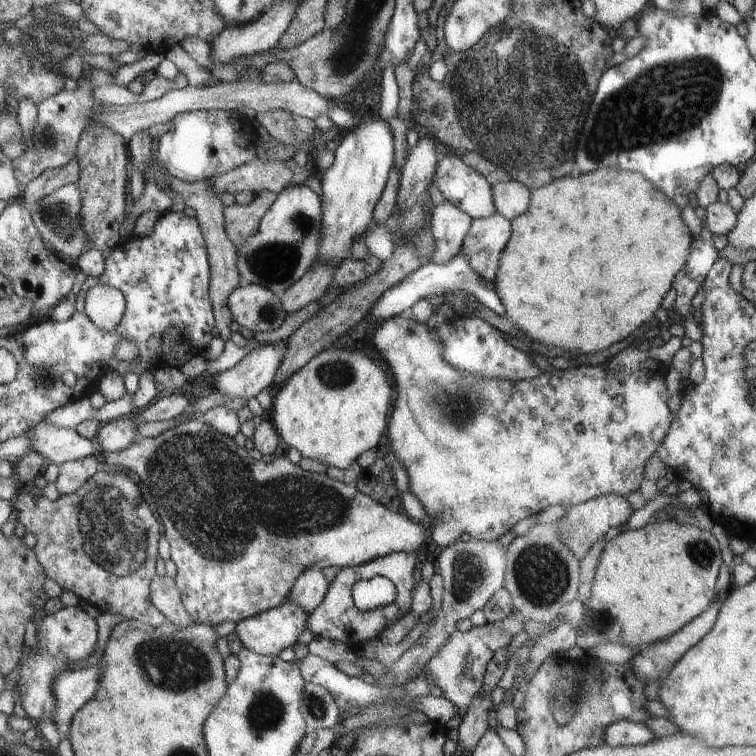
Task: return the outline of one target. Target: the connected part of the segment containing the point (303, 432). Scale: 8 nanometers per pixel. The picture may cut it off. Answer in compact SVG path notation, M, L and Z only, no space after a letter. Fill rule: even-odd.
M332 345L321 350L290 376L273 398L273 408L268 416L282 440L290 448L299 450L303 457L323 462L328 467L345 469L355 462L362 452L374 449L386 428L389 428L390 396L392 386L380 364L376 364L358 350L336 349Z

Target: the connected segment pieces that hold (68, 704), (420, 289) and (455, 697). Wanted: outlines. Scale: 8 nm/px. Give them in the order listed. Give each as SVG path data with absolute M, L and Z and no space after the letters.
M103 663L95 669L62 671L56 680L57 719L55 724L63 739L71 736L73 720L82 707L98 692L99 674Z
M461 251L443 265L430 262L424 263L420 268L417 268L406 278L403 278L398 284L385 290L384 294L372 305L368 315L372 320L384 320L388 317L399 315L406 308L412 307L421 298L426 299L433 294L444 295L446 291L453 291L454 289L472 294L478 303L482 303L486 308L494 310L498 316L506 316L504 304L502 304L498 293L486 287L486 280L482 279L472 266L470 266L465 252Z
M510 614L504 620L488 622L479 627L473 626L470 630L464 632L456 629L446 639L446 642L440 647L440 650L427 662L426 668L422 669L414 680L420 675L430 674L436 681L436 686L443 692L442 696L450 699L457 706L458 713L463 716L472 700L482 692L485 684L486 671L496 651L498 649L504 649L509 645L512 637L523 629L523 623L523 619L513 617Z

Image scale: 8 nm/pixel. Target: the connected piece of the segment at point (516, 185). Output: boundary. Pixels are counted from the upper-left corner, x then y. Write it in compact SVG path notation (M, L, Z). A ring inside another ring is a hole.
M519 180L493 184L493 201L498 213L507 219L514 219L529 210L532 191Z

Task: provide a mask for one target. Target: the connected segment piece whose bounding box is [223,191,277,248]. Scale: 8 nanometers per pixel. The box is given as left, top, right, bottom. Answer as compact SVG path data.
M262 191L254 197L254 200L248 205L225 207L223 210L225 231L236 248L244 244L244 241L258 230L264 213L268 212L277 194Z

